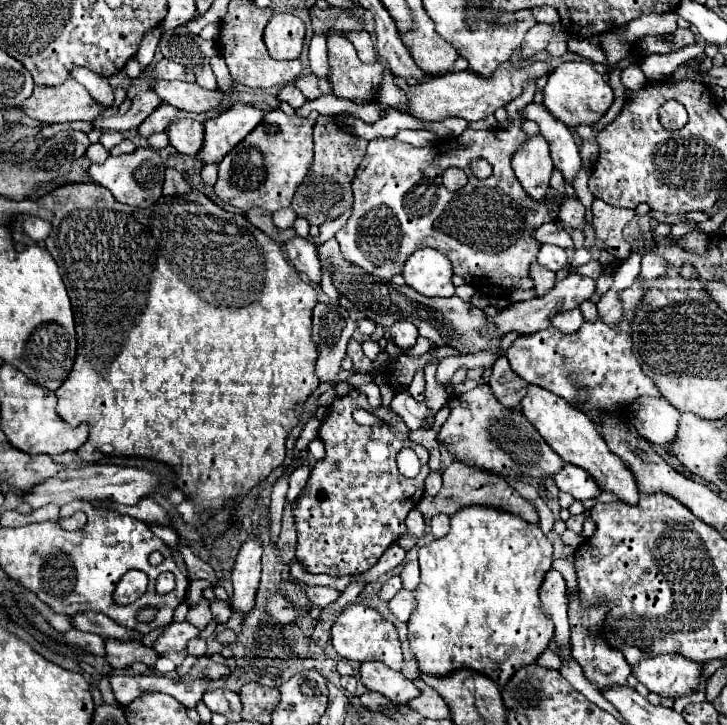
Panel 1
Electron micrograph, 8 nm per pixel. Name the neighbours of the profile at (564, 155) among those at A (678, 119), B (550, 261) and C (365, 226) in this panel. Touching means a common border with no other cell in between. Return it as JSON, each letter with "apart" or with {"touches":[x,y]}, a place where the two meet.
{"A":"apart","B":"apart","C":{"touches":[523,108]}}

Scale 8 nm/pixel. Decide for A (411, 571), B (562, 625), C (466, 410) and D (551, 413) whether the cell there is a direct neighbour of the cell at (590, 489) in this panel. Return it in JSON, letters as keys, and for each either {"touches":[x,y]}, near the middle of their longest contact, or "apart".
{"A":"apart","B":"apart","C":{"touches":[560,470]},"D":{"touches":[587,472]}}

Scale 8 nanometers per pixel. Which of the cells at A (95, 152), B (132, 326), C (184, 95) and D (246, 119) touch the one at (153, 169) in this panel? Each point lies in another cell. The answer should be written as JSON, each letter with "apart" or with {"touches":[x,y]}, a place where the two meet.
{"A":{"touches":[101,162]},"B":{"touches":[122,202]},"C":"apart","D":"apart"}

